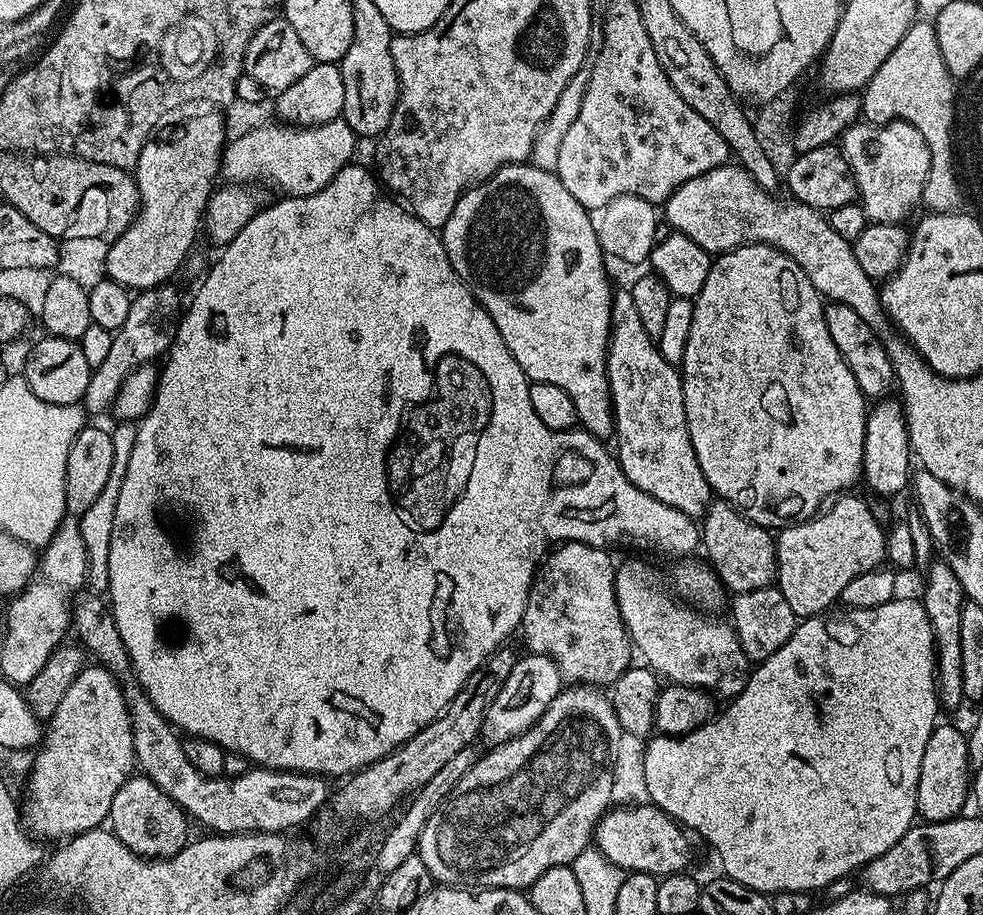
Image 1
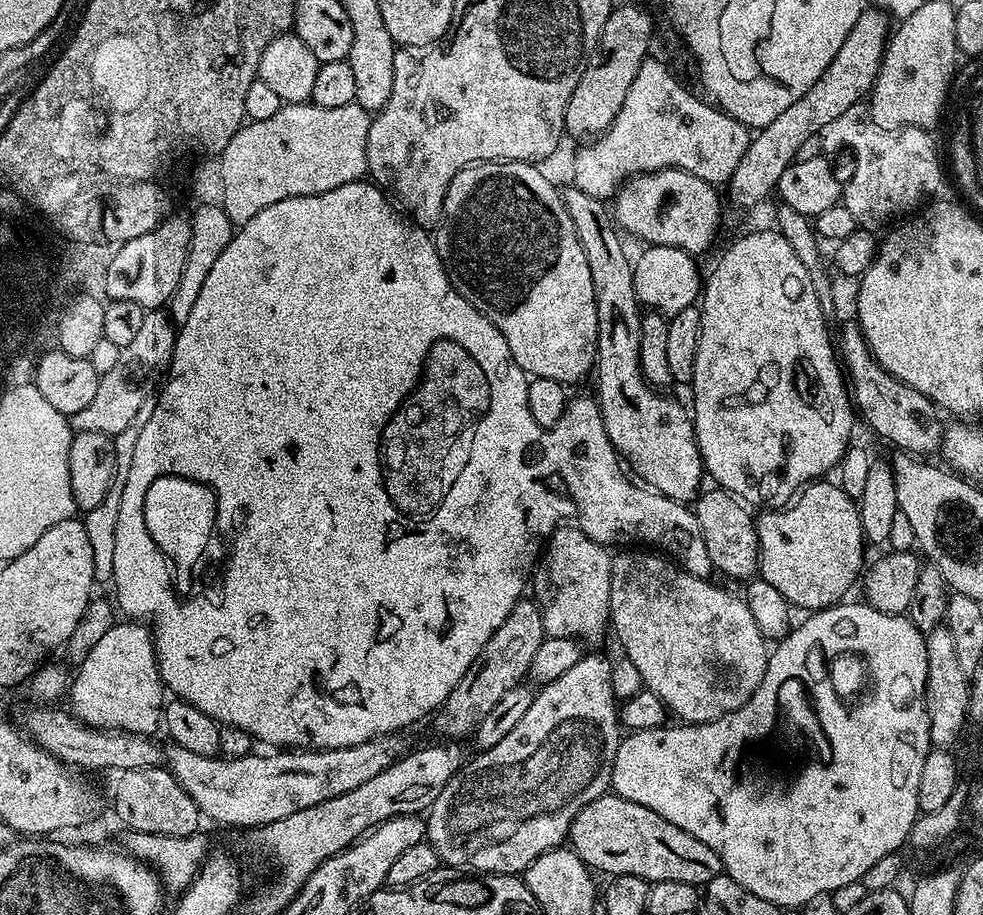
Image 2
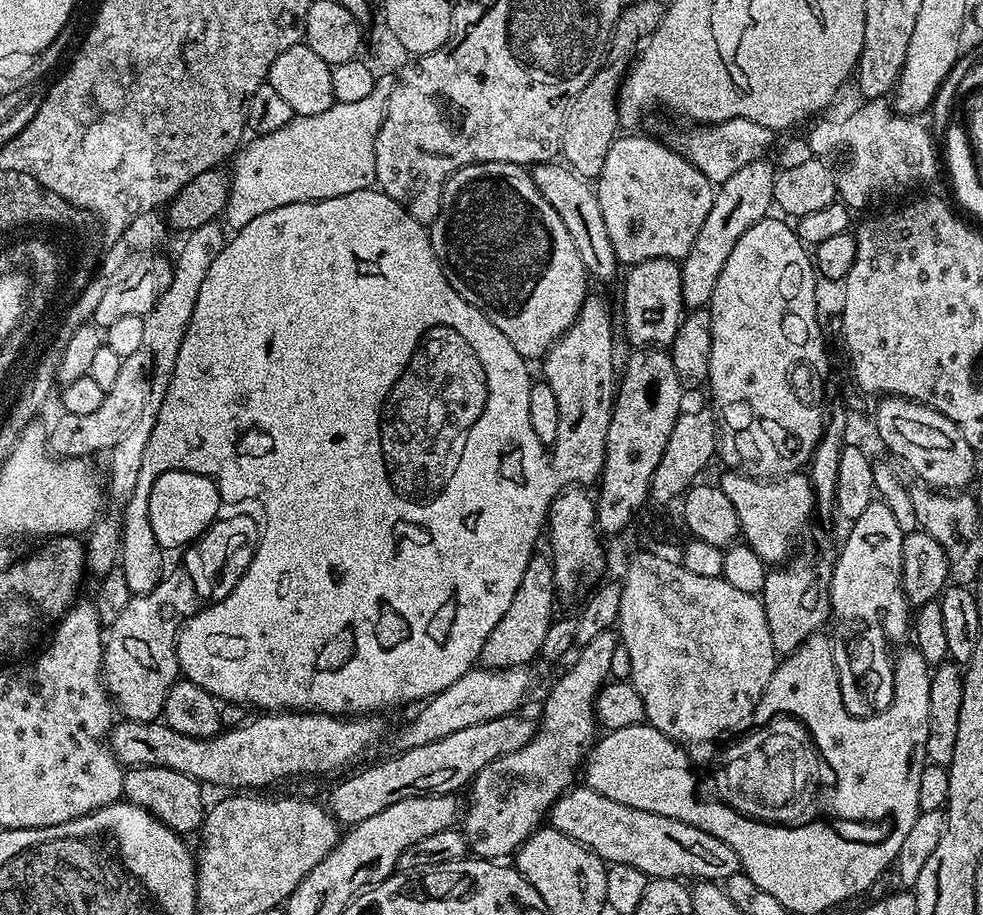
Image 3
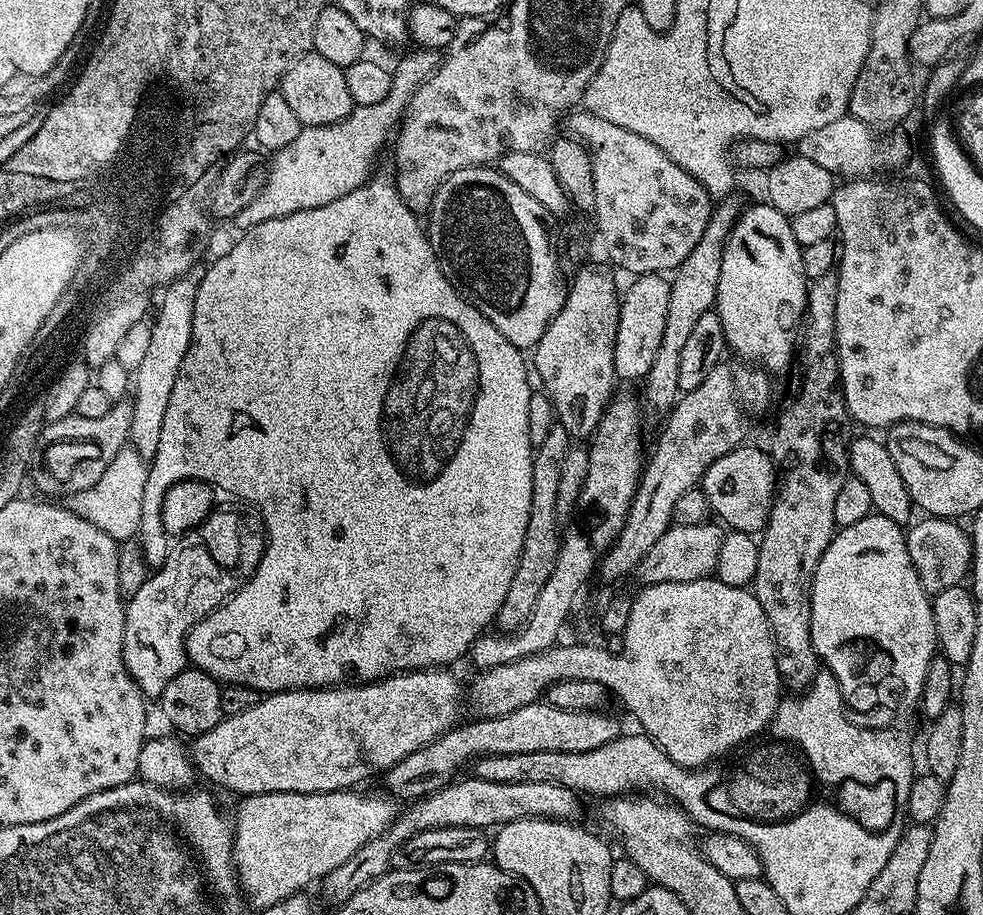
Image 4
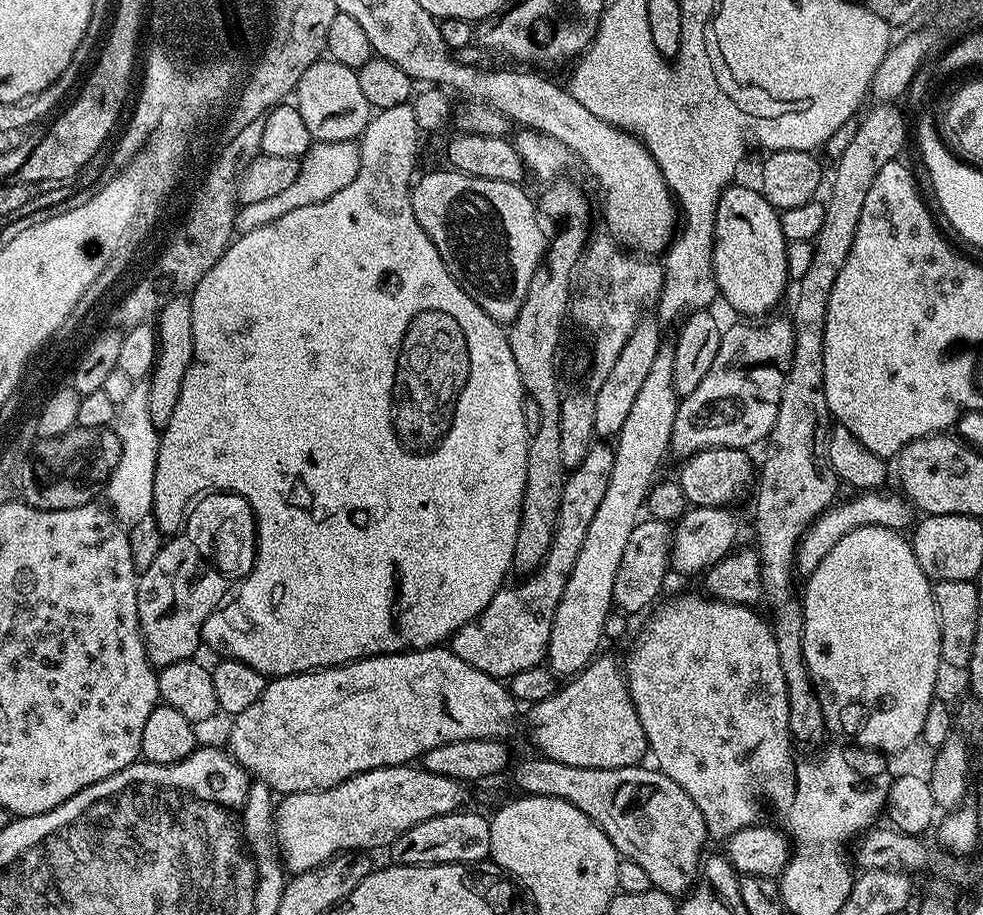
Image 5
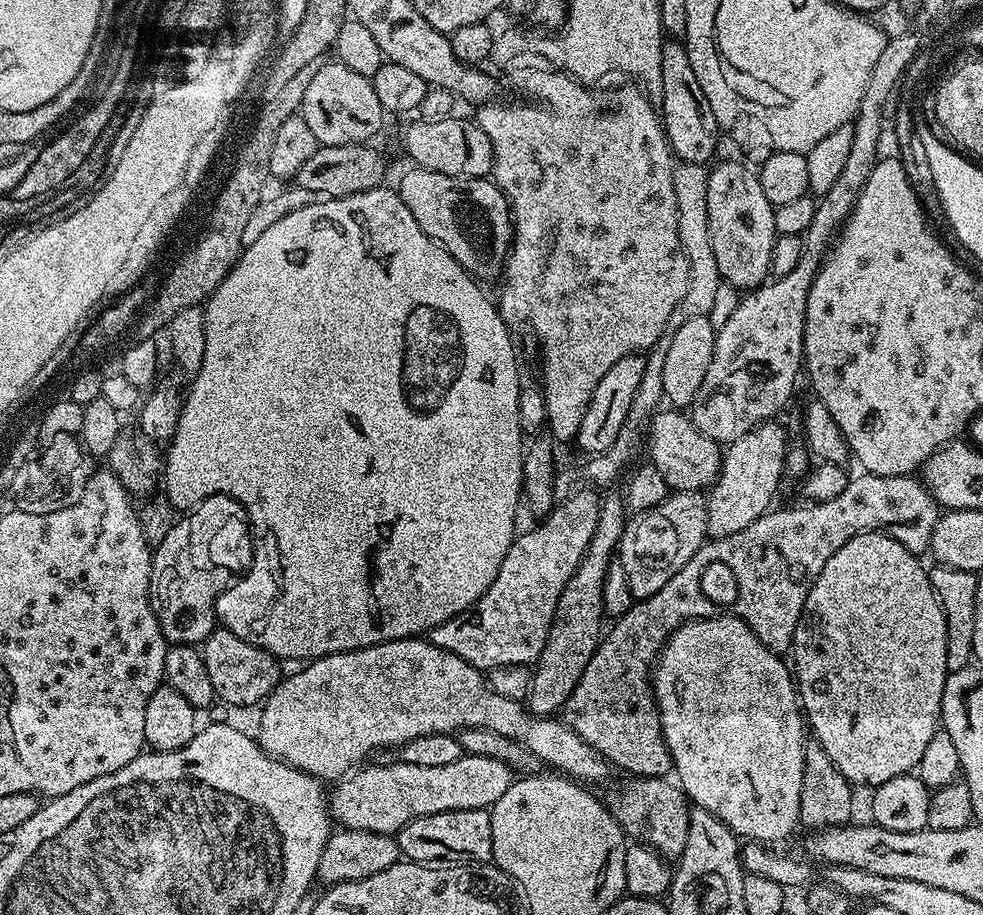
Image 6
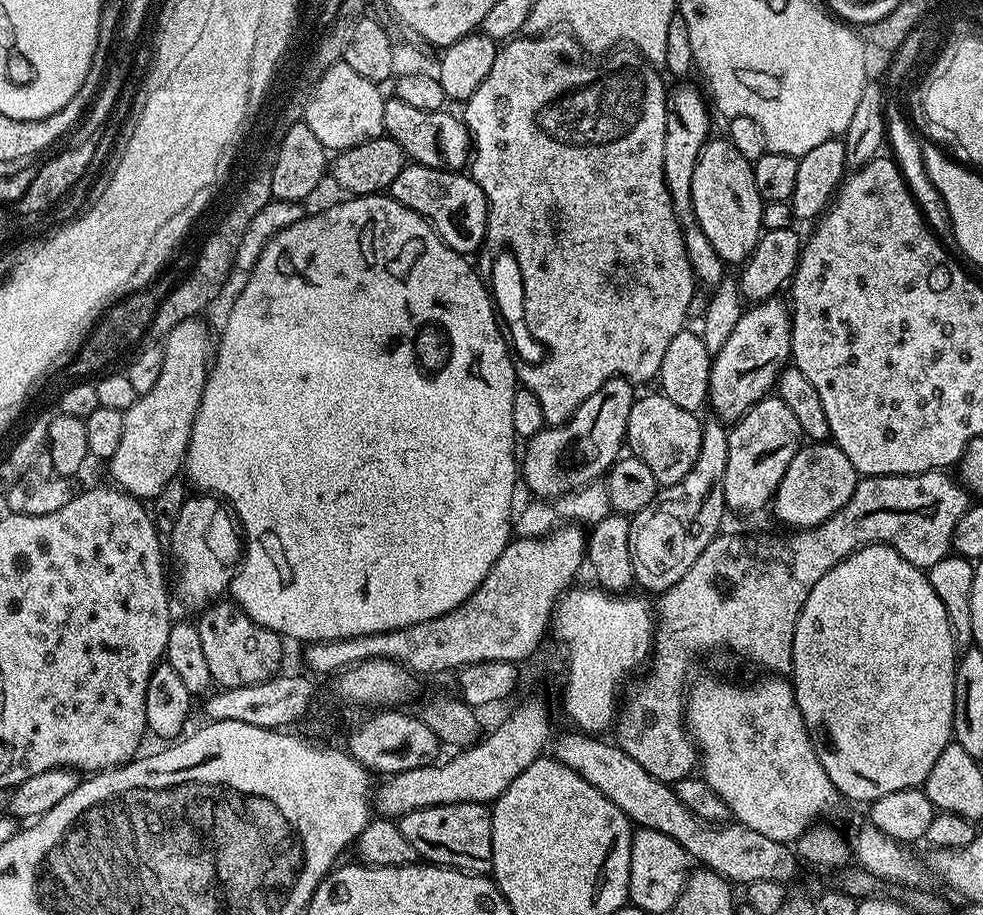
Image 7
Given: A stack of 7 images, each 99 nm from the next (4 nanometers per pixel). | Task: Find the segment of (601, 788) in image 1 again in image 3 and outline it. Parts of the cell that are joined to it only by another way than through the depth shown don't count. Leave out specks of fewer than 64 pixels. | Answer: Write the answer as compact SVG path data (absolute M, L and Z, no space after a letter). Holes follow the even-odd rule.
M609 630L597 634L590 642L586 642L579 649L576 661L561 674L556 680L556 685L548 692L544 700L544 717L538 720L539 731L533 735L522 750L514 750L494 758L490 766L478 770L472 780L468 792L468 809L463 809L462 833L464 841L468 844L468 852L473 857L482 860L503 861L511 857L516 849L541 827L540 819L547 817L552 811L554 802L563 796L577 783L578 773L583 769L585 760L588 759L592 745L598 739L598 725L596 722L596 695L604 687L606 681L612 676L610 661L614 659L614 650L621 647L622 640L615 631Z

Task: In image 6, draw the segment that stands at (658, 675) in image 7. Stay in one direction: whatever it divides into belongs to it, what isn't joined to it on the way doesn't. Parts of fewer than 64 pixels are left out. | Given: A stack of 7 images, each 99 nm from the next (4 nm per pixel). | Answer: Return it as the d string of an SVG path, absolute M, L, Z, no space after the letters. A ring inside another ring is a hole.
M871 474L853 475L842 490L842 494L834 494L834 498L819 502L805 503L805 508L780 508L769 510L759 516L746 530L738 530L738 534L730 534L721 540L709 539L658 590L658 594L650 594L650 598L636 600L626 610L626 614L615 617L612 629L603 633L596 653L590 658L586 670L582 670L582 678L578 678L578 686L570 694L562 709L563 719L569 728L577 732L583 740L598 754L602 754L609 765L625 768L629 777L659 776L667 777L673 771L670 750L664 741L660 725L660 711L656 705L656 694L652 691L652 674L654 665L664 643L672 637L673 632L686 620L703 618L713 611L708 596L704 593L704 572L712 572L716 567L725 568L736 583L736 601L731 611L751 626L754 634L771 652L784 654L792 647L792 639L800 621L802 610L806 606L806 598L818 582L818 574L822 574L822 566L850 542L863 532L884 532L890 538L902 542L906 550L917 554L927 553L932 543L934 526L941 518L942 509L936 499L928 493L928 489L915 475L906 476L873 476Z

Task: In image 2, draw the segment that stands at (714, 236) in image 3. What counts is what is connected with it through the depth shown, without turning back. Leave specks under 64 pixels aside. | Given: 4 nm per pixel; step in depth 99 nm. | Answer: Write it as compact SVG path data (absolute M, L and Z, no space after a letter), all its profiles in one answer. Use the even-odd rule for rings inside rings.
M865 7L860 13L858 22L846 34L842 50L834 54L834 62L826 66L822 78L802 94L798 102L786 106L765 128L759 129L749 139L744 157L738 162L732 179L726 185L728 196L740 208L752 208L760 204L768 195L773 195L776 183L802 150L802 142L820 134L824 127L830 126L836 118L841 117L850 106L861 103L871 93L876 76L880 73L880 64L884 60L884 49L890 39L889 17L878 8Z

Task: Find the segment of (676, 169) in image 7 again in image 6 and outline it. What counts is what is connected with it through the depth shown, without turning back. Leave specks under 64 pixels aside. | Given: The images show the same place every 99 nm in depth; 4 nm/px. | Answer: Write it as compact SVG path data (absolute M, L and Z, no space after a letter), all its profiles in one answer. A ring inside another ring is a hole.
M669 39L661 46L661 76L661 93L662 99L664 98L662 123L669 149L677 161L707 165L708 159L716 152L722 128L716 123L714 113L710 110L706 94L698 83L698 74L694 74L694 66L690 66L687 47L679 39Z

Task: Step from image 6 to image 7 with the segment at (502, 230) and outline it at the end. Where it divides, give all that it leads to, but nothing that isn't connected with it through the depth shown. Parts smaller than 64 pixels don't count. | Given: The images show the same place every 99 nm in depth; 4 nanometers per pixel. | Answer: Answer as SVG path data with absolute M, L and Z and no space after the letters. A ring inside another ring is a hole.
M405 163L402 174L394 178L390 195L402 206L414 210L428 222L430 227L440 235L440 241L446 246L453 248L455 252L469 254L484 242L484 231L488 228L488 203L486 194L478 186L478 182L472 179L471 175L459 172L443 172L437 168L427 168L421 164Z

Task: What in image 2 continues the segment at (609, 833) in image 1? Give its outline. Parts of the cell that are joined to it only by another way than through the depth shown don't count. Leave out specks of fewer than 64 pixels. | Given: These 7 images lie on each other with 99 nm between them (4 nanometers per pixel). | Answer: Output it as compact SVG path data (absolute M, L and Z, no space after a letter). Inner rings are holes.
M615 794L594 798L577 814L570 847L593 873L608 872L609 877L634 874L654 884L669 880L706 886L722 872L718 854L706 842L698 842L694 834L686 834L674 822L666 822L662 814L654 814L654 810Z

